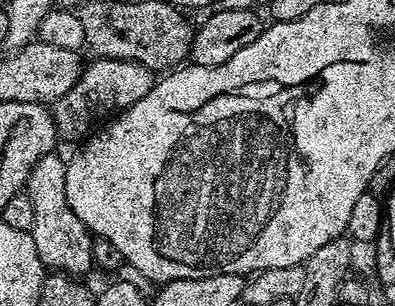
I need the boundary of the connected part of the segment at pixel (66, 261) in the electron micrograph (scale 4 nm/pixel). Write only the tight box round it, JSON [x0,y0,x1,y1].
[26,152,94,276]

